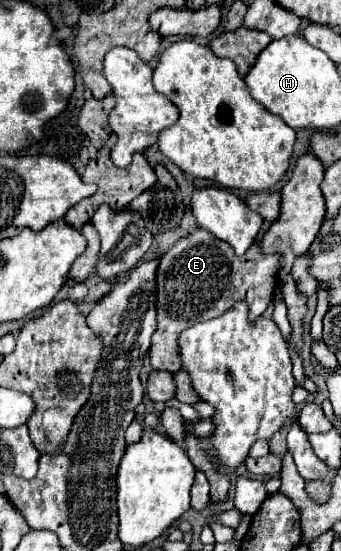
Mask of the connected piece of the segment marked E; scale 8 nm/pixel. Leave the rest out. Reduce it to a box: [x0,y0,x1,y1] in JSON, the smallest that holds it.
[150,228,280,370]

